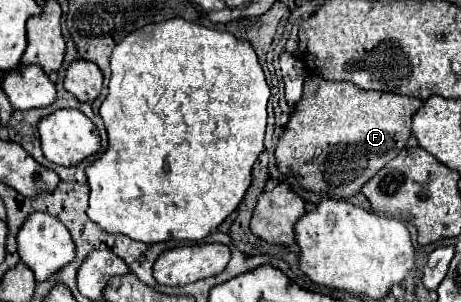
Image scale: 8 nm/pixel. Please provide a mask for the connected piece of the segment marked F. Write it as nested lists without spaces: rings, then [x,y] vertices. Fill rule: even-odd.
[[[308,76],[304,94],[276,144],[282,174],[296,176],[300,186],[328,198],[352,198],[360,188],[406,146],[412,116],[422,100],[374,90],[360,90],[352,82],[328,82]]]

